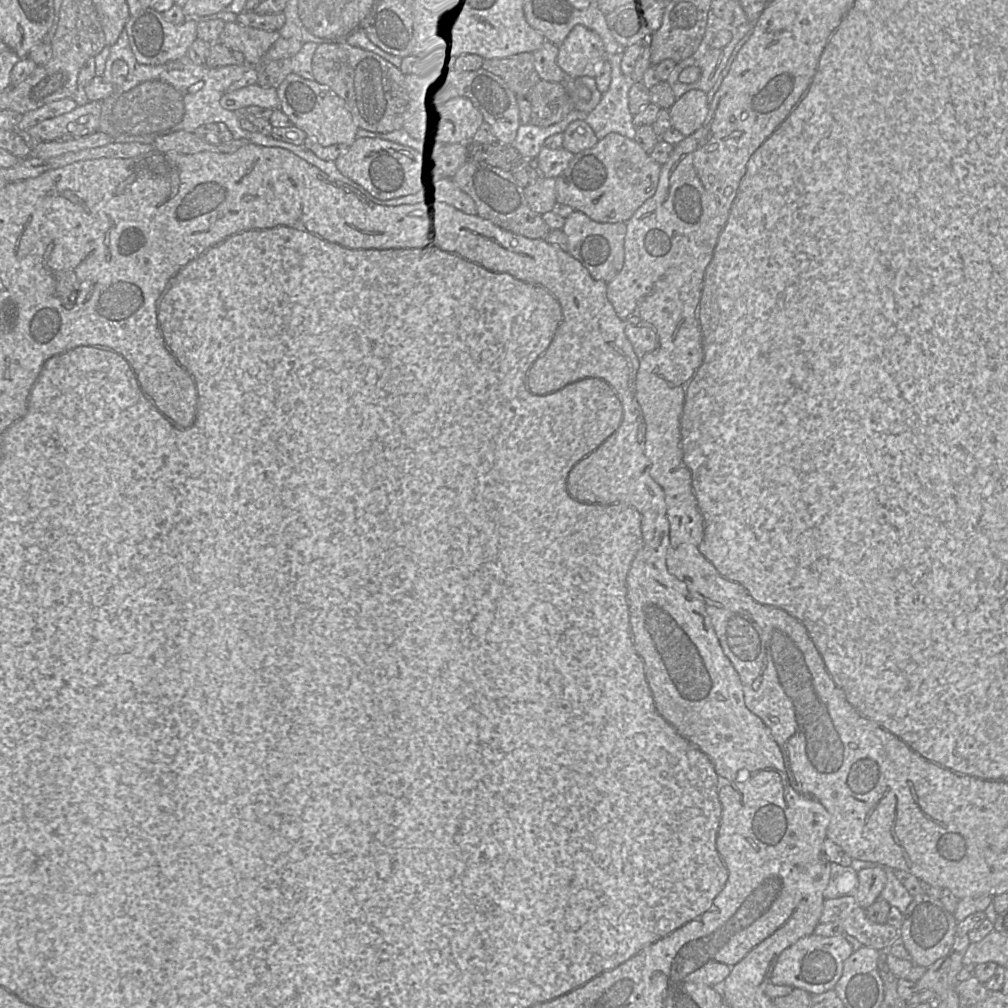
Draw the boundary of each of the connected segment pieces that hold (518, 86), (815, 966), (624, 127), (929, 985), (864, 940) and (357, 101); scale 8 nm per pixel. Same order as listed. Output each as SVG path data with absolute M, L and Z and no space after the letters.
M519 53L503 59L485 60L470 55L463 60L463 73L483 69L501 77L508 87L519 96L526 96L540 80L534 67L533 53Z
M808 935L784 949L779 955L770 981L774 985L788 985L809 994L821 994L832 990L843 970L843 962L853 953L851 944L843 935L823 937Z
M623 48L618 53L605 56L611 67L609 88L602 94L599 104L585 117L598 140L610 133L634 139L636 128L629 109L629 89L632 79L621 72Z
M955 936L949 952L929 966L925 974L915 983L914 993L922 990L932 990L935 998L945 999L956 983L956 975L963 968L963 956L970 944L969 938Z
M854 896L825 899L819 918L820 923L838 923L844 933L856 938L863 946L878 951L888 951L889 945L898 937L898 930L884 923L872 922Z
M347 42L319 45L312 66L314 80L345 102L358 129L381 134L402 130L409 96L405 75L398 67Z

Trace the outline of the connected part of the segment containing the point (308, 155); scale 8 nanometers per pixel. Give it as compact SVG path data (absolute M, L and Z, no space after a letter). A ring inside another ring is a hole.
M124 29L121 32L121 34L120 34L118 40L116 41L116 43L110 47L110 55L109 55L109 57L107 59L107 62L106 62L106 68L105 68L105 72L103 74L103 78L104 78L105 82L112 83L115 86L115 91L108 98L106 98L106 99L101 101L102 111L101 111L99 130L98 131L99 132L103 132L103 133L109 135L110 137L112 137L114 142L123 142L123 143L126 143L126 142L139 142L139 143L143 143L143 144L152 144L157 137L162 136L162 135L171 134L171 133L179 131L179 130L184 130L184 131L187 131L187 132L194 132L201 125L208 124L208 123L219 123L220 122L220 123L224 123L226 125L228 130L231 132L234 140L246 138L246 139L249 140L250 143L256 144L256 145L259 145L259 146L278 147L278 148L286 149L286 150L290 151L291 153L293 153L294 155L296 155L297 157L299 157L299 158L303 159L304 161L306 161L307 163L311 164L312 166L318 168L319 170L324 172L326 175L328 175L330 178L335 179L336 181L339 181L341 183L349 183L350 179L348 179L347 177L343 176L338 171L334 161L325 161L325 160L319 159L310 150L305 149L303 144L301 144L301 145L294 145L294 144L290 144L290 143L287 143L287 142L282 142L282 141L275 140L270 135L269 136L265 136L265 135L260 134L259 132L248 132L246 130L243 130L240 127L240 119L241 118L238 115L238 112L236 112L236 111L229 111L229 110L225 110L224 108L222 108L222 106L220 105L220 99L227 92L227 89L234 82L240 80L243 77L243 75L248 70L250 70L251 68L256 68L256 67L250 66L247 63L245 63L243 65L230 65L230 66L224 66L224 67L216 68L216 69L211 69L207 65L196 65L196 64L194 64L187 56L184 57L184 58L175 60L175 61L171 61L171 62L162 64L162 65L145 65L145 64L140 64L140 63L137 62L137 60L136 60L136 58L135 58L134 54L133 54L133 51L132 51L130 43L129 43L128 33ZM117 60L123 60L123 61L125 61L127 63L128 74L126 76L116 76L115 77L113 75L113 73L112 73L113 63L115 61L117 61Z

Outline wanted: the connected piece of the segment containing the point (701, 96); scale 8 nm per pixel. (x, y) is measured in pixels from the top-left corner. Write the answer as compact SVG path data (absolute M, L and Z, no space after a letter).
M690 90L669 108L671 127L687 137L701 127L707 113L707 93Z

